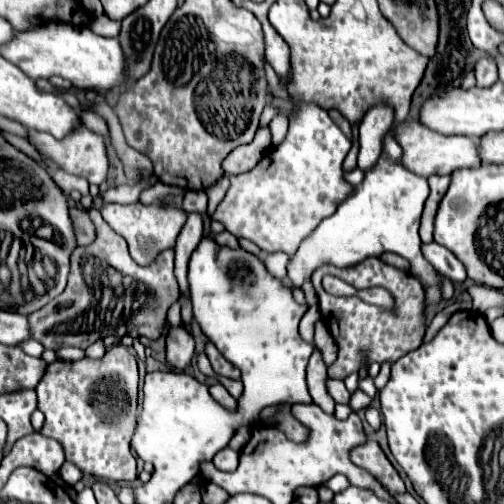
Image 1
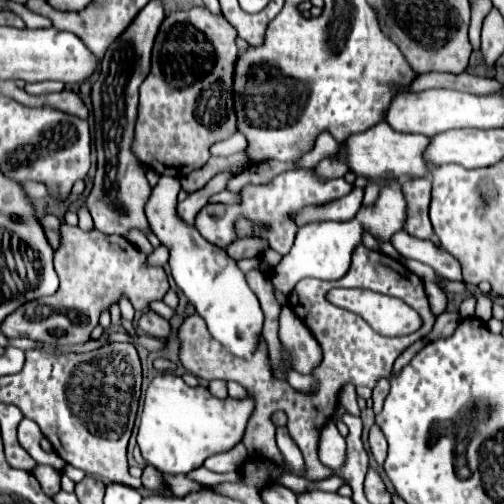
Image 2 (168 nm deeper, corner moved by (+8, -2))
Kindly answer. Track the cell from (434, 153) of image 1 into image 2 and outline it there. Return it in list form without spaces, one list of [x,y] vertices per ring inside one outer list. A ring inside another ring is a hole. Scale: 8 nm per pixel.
[[[380,122],[380,124],[376,124],[374,128],[370,128],[366,132],[358,132],[356,136],[348,136],[348,140],[344,140],[340,144],[340,150],[338,150],[336,156],[340,156],[340,154],[348,156],[348,168],[356,176],[406,180],[406,178],[426,176],[428,164],[426,164],[426,160],[422,156],[426,146],[428,146],[426,136],[396,132],[386,122]]]

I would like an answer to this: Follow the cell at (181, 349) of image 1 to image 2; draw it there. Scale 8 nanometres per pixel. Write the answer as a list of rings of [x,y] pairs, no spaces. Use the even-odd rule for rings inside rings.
[[[148,310],[140,316],[138,320],[138,330],[142,330],[144,334],[148,336],[154,336],[154,338],[168,338],[170,336],[170,324],[168,320],[164,320],[162,316],[158,316],[156,312]]]

